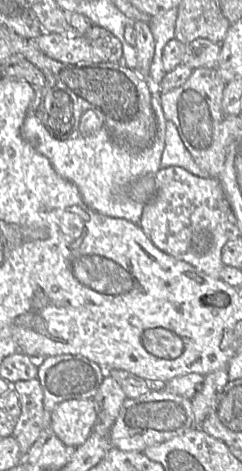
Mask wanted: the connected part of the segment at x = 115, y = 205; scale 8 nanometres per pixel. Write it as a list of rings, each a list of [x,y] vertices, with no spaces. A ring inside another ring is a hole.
[[[160,94],[151,99],[157,122],[157,133],[146,148],[138,149],[113,137],[107,128],[97,133],[83,136],[77,133],[73,138],[61,140],[54,137],[43,125],[33,110],[28,111],[21,126],[22,138],[37,152],[45,156],[55,171],[73,183],[84,201],[93,211],[108,217],[122,218],[139,225],[143,203],[130,196],[133,183],[144,176],[155,175],[161,168],[179,166],[202,178],[208,178],[185,147],[175,124],[167,120],[160,101]]]

